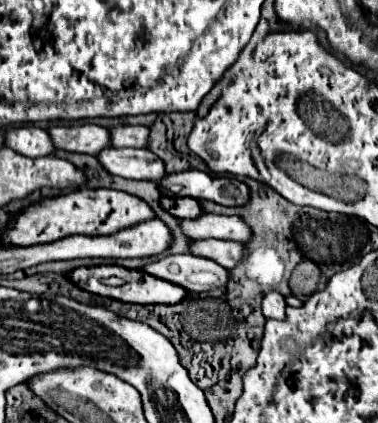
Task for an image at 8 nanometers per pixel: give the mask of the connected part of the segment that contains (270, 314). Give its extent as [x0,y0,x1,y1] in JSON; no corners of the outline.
[262,291,286,319]

